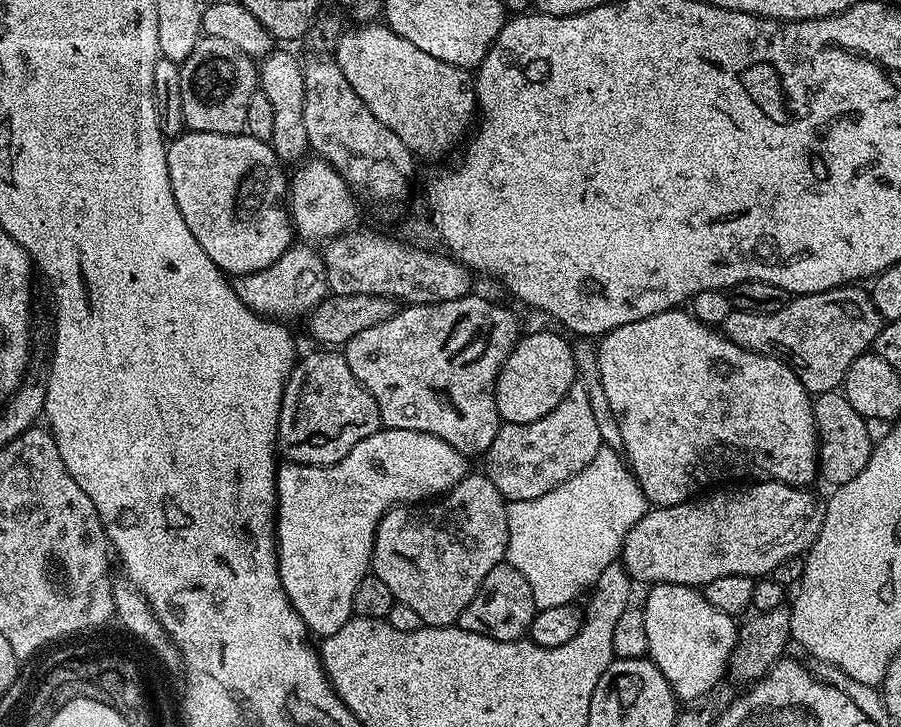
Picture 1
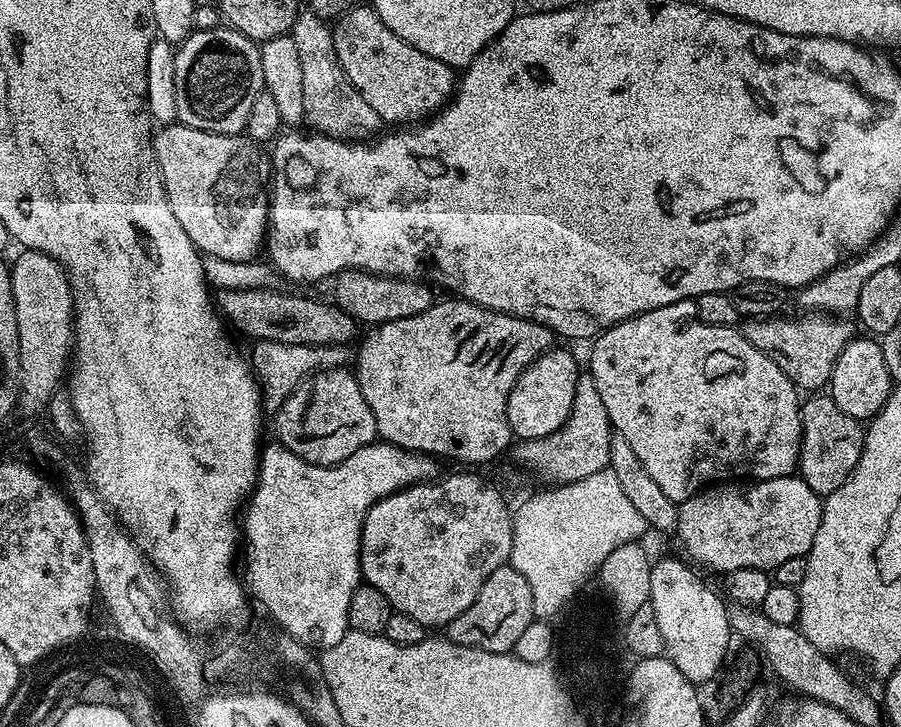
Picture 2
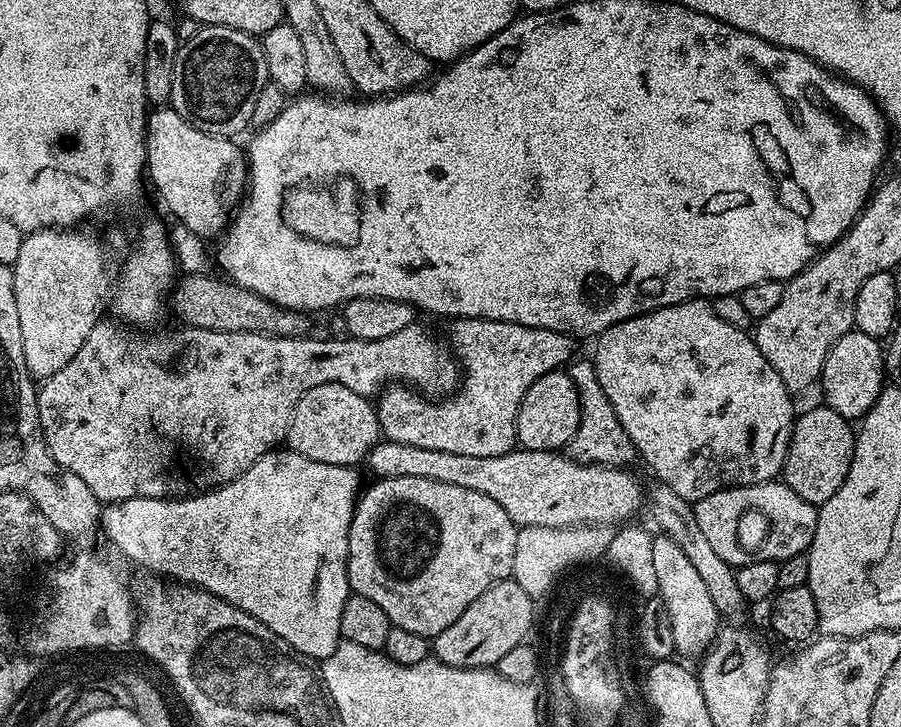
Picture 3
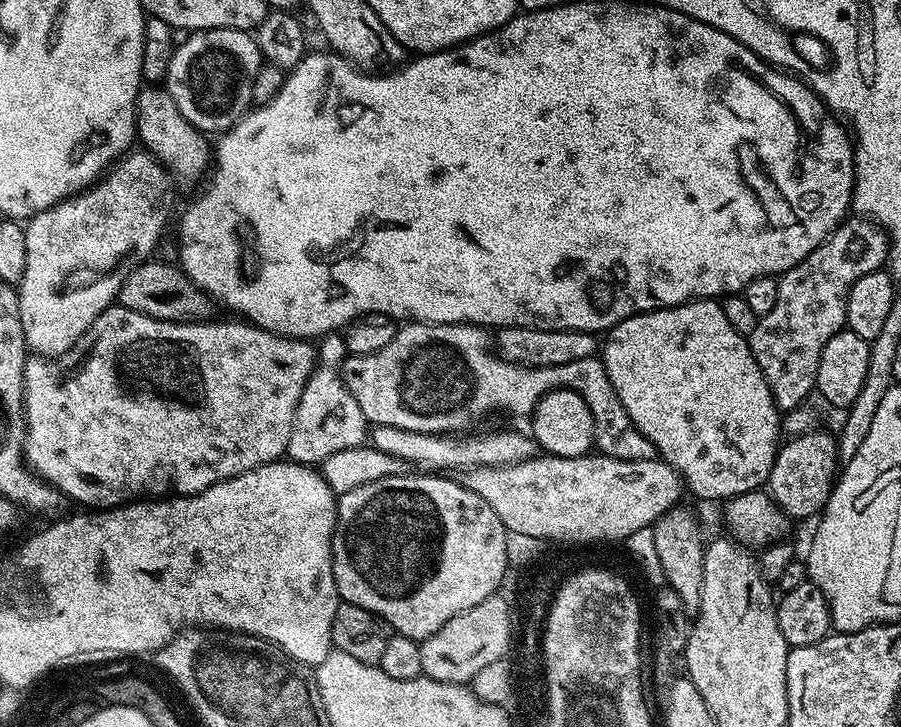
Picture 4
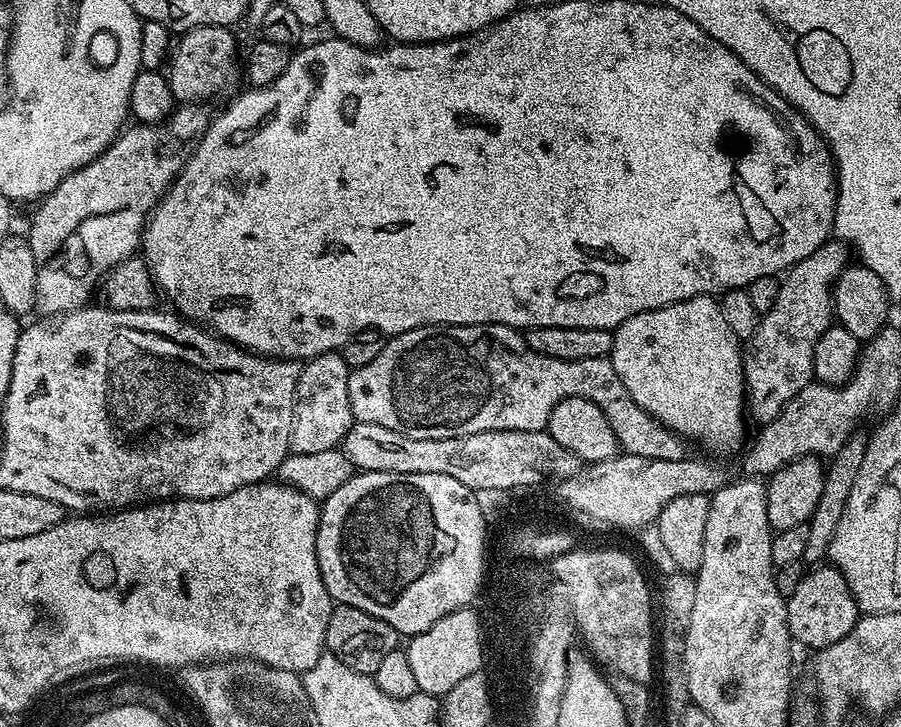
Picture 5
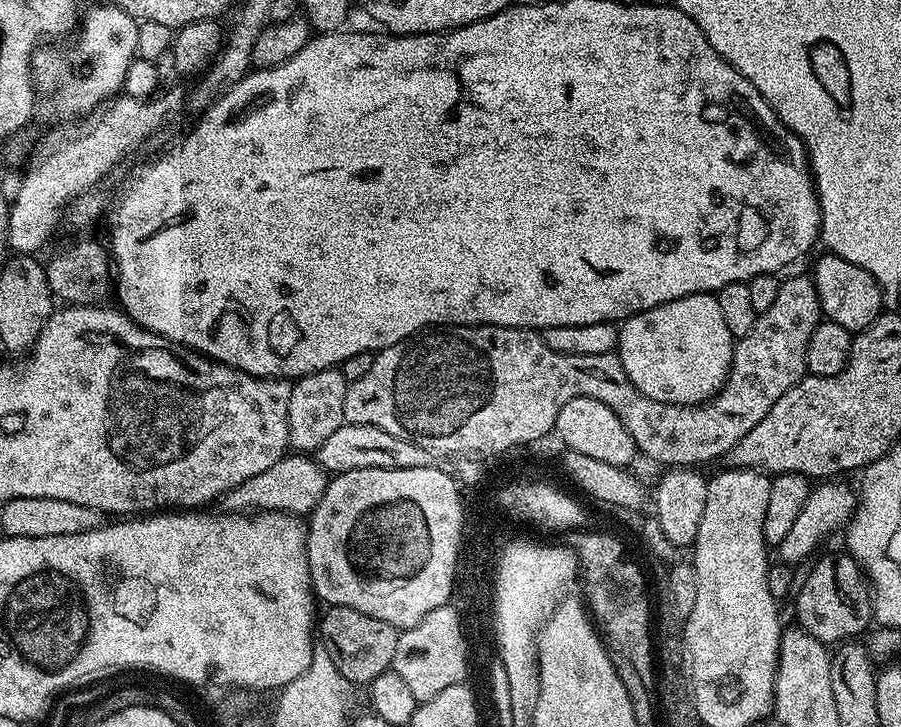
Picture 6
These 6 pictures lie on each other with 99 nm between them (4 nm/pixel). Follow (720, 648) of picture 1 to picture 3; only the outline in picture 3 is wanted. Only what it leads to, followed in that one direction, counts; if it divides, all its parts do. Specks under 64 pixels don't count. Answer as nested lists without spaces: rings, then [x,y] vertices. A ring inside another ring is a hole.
[[[657,535],[654,539],[654,570],[658,573],[658,598],[663,602],[664,609],[670,614],[670,630],[674,630],[674,646],[679,655],[703,657],[708,647],[716,641],[716,633],[722,627],[722,617],[714,602],[710,599],[710,593],[706,591],[706,585],[698,570],[686,558],[686,553],[668,536]]]

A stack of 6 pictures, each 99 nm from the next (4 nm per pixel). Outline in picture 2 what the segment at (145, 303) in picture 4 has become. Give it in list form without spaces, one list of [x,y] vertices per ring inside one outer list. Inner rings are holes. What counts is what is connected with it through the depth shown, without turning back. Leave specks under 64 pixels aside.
[[[268,288],[219,290],[214,296],[216,311],[231,327],[233,324],[242,335],[253,336],[253,341],[256,342],[269,340],[279,344],[305,344],[311,348],[325,348],[331,344],[347,345],[348,340],[357,339],[358,325],[355,318],[342,311],[335,302],[323,304],[308,296],[272,291]]]

